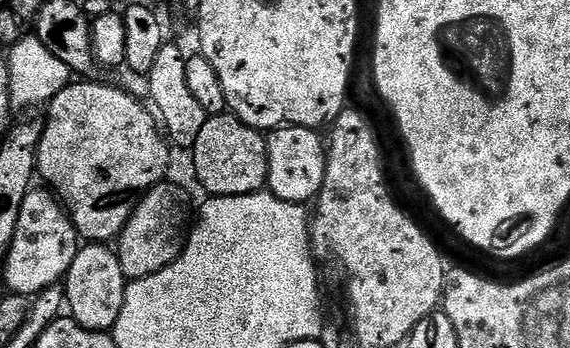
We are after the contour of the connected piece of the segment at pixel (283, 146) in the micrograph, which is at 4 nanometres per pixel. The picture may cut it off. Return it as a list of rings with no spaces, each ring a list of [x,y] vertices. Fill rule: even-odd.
[[[284,125],[266,137],[268,151],[269,192],[288,203],[306,205],[317,198],[326,174],[326,151],[324,137],[318,129],[305,129],[299,125]]]

